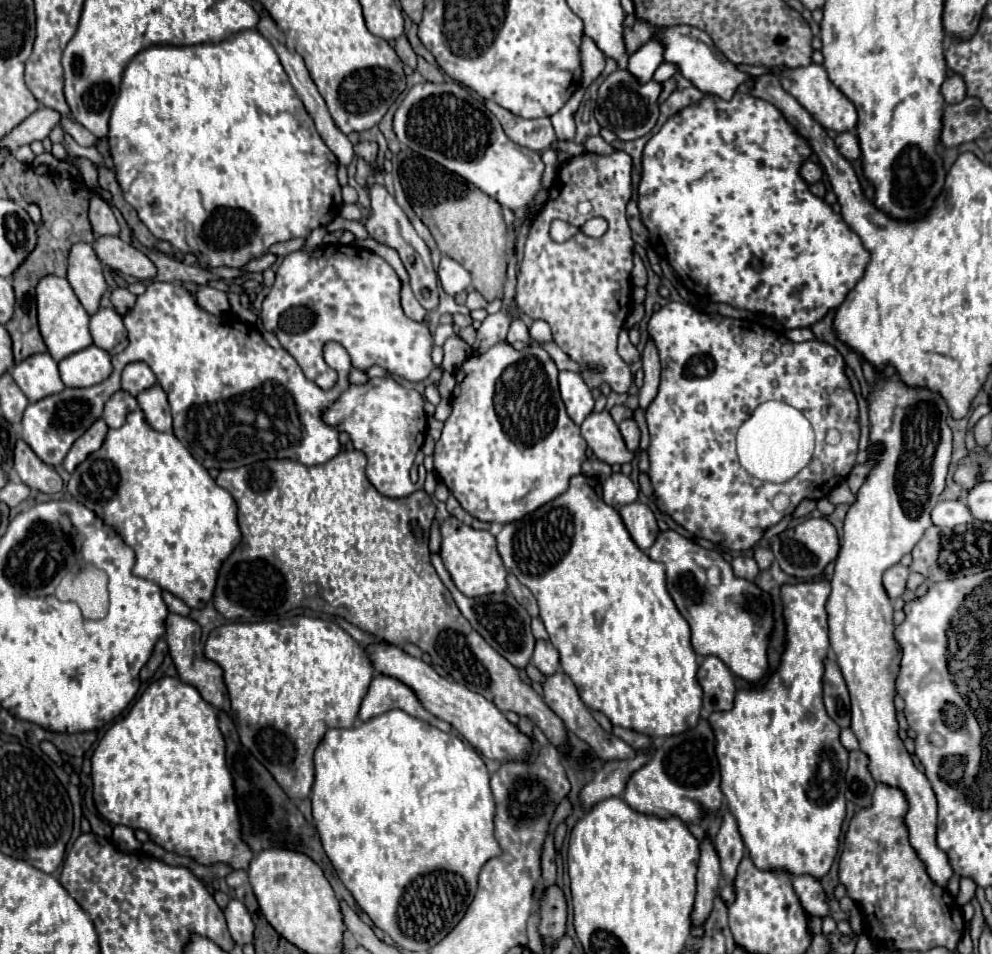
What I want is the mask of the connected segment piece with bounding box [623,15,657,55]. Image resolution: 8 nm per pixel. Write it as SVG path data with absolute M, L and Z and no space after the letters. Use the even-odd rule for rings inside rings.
M629 15L623 23L623 39L627 55L633 55L641 45L645 45L655 31L657 31L655 27L647 27L647 23L639 23L635 15Z

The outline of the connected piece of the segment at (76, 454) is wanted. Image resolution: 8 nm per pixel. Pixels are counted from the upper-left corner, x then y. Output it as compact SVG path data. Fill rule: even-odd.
M97 419L75 443L73 447L69 449L65 461L63 461L63 467L71 473L89 453L97 451L101 445L103 445L103 439L105 439L105 433L107 433L107 425L103 419Z

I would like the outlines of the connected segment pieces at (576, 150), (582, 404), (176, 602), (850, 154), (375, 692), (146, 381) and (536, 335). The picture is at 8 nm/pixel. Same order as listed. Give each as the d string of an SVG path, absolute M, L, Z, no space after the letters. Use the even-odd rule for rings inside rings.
M557 141L557 153L567 153L567 155L581 155L585 153L583 145L577 145L573 141Z
M561 371L559 373L559 391L561 399L567 407L567 415L573 423L581 425L587 415L593 413L593 395L591 389L585 385L579 373L575 371Z
M163 591L162 597L167 605L169 612L177 613L181 616L189 615L191 609L179 598L175 597L168 591Z
M839 133L835 139L835 145L837 145L839 153L849 161L861 157L861 147L859 147L859 141L853 133Z
M379 673L377 677L373 677L371 687L363 699L359 719L367 721L389 709L403 709L409 715L423 719L423 721L431 723L433 727L439 727L441 731L451 731L451 725L447 721L441 721L439 717L435 717L421 705L417 693L411 687L407 687L403 681L399 681L395 677Z
M137 361L137 363L129 363L125 369L123 369L123 381L121 381L121 387L125 391L129 391L131 395L137 395L141 391L145 391L147 387L153 387L155 385L155 375L153 371L149 369L147 363L143 361Z
M535 321L535 323L529 327L529 335L531 335L531 339L535 339L537 343L549 343L549 341L553 341L551 329L549 329L549 325L547 325L545 321Z

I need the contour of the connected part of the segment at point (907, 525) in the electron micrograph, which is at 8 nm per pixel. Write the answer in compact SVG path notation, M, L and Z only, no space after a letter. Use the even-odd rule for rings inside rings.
M885 365L885 369L879 371L877 375L881 375L881 377L877 377L875 387L873 387L873 389L869 391L869 395L867 395L867 405L869 405L869 427L871 427L871 429L869 429L869 445L871 445L871 449L873 449L875 445L881 445L881 451L875 451L875 449L873 449L873 451L869 453L869 461L873 461L875 465L873 465L871 471L867 473L867 479L865 479L865 483L861 485L861 489L857 491L857 495L855 495L855 503L849 505L849 511L847 511L847 517L845 517L845 525L843 525L843 543L841 543L839 559L835 561L835 573L833 573L833 577L831 577L831 595L829 595L829 599L827 599L829 641L831 641L831 649L833 649L835 657L837 657L837 663L839 663L839 667L841 667L841 671L843 671L843 677L845 677L845 681L847 681L849 693L851 693L851 729L853 729L853 733L855 733L857 739L859 739L859 749L869 757L869 771L871 771L871 775L873 775L873 779L875 779L877 783L897 787L897 789L901 789L901 791L905 793L905 799L907 799L907 805L909 805L907 815L905 815L905 825L907 825L907 831L909 831L909 843L911 843L911 847L915 849L917 857L923 861L925 871L927 871L927 875L931 877L931 881L933 881L935 885L939 885L939 887L945 889L947 883L949 883L949 879L953 877L953 867L951 867L951 863L949 863L949 859L947 859L947 853L941 851L941 849L937 847L937 843L935 843L935 825L937 825L937 801L935 801L935 793L933 793L931 783L927 781L927 777L925 777L925 775L913 765L911 755L907 753L903 741L901 741L899 735L897 735L897 729L899 729L899 727L897 727L897 721L895 721L895 705L893 705L893 697L895 697L895 675L897 675L897 669L899 669L899 645L897 645L895 639L893 639L893 607L891 607L891 601L887 599L887 593L883 591L881 575L883 575L889 567L897 565L897 563L901 561L903 555L911 553L913 547L915 547L915 545L919 543L919 539L923 537L923 533L933 525L931 519L929 519L929 513L931 513L931 507L935 507L935 503L939 501L941 491L945 489L945 477L947 477L949 461L951 461L953 431L951 431L951 427L947 425L947 417L949 417L947 401L945 401L939 393L929 391L927 387L909 387L907 383L901 381L901 377L899 377L899 373L897 373L897 369L895 369L893 365Z

